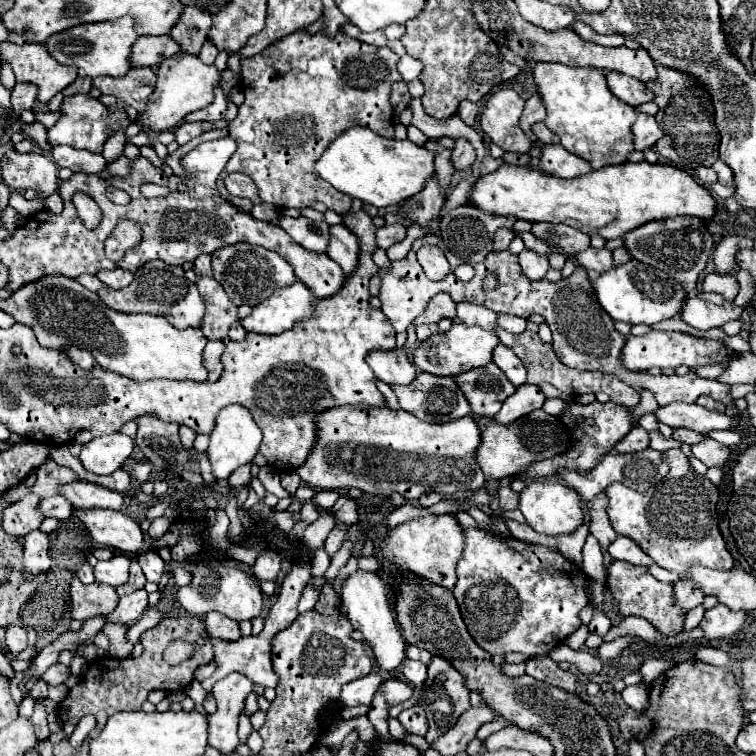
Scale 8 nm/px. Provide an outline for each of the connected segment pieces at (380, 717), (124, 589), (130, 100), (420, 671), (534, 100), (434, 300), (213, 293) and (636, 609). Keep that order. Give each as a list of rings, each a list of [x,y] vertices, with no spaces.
[[[390,678],[384,682],[384,686],[380,686],[380,690],[376,692],[376,698],[372,702],[372,708],[368,712],[368,718],[380,738],[394,740],[388,734],[388,710],[392,706],[406,702],[408,698],[412,698],[412,694],[414,694],[414,688],[406,680],[400,680],[400,678]]]
[[[134,558],[132,564],[130,564],[130,578],[128,578],[128,582],[120,584],[116,590],[118,590],[118,596],[124,596],[124,594],[130,594],[130,592],[134,592],[138,588],[144,588],[144,584],[146,584],[146,578],[144,578],[144,574],[140,570],[138,560]]]
[[[136,66],[124,78],[94,78],[92,86],[98,88],[102,94],[112,94],[122,100],[126,106],[144,112],[148,106],[148,98],[156,84],[154,68],[150,66]]]
[[[406,658],[402,664],[402,674],[412,686],[422,686],[422,682],[426,680],[426,666],[422,662]]]
[[[534,90],[534,94],[526,100],[526,108],[524,108],[524,114],[520,118],[520,124],[524,126],[524,132],[532,138],[532,142],[536,142],[536,136],[530,132],[530,126],[534,122],[544,120],[544,118],[546,118],[546,106],[544,106],[544,102],[540,98],[540,92]]]
[[[440,292],[440,294],[432,296],[424,314],[418,316],[412,322],[412,325],[417,327],[424,322],[438,322],[442,318],[450,318],[450,320],[456,318],[456,302],[446,292]]]
[[[200,254],[192,264],[194,264],[192,270],[196,274],[196,286],[206,304],[202,332],[210,340],[216,340],[216,338],[222,340],[222,338],[226,338],[228,328],[234,322],[240,322],[238,306],[228,300],[228,296],[224,294],[224,288],[212,278],[208,254]]]
[[[614,560],[612,566],[608,568],[608,588],[612,590],[614,600],[618,604],[618,612],[622,616],[642,616],[652,626],[656,626],[658,632],[666,636],[674,636],[682,630],[684,614],[676,610],[672,602],[672,584],[656,580],[644,566],[634,566],[630,562]]]

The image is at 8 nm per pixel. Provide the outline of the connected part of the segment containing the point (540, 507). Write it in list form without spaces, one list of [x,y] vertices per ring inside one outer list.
[[[532,480],[526,484],[526,488],[520,492],[520,510],[526,518],[526,522],[542,534],[560,536],[574,532],[584,522],[582,512],[582,500],[576,494],[574,488],[558,482],[558,480]]]

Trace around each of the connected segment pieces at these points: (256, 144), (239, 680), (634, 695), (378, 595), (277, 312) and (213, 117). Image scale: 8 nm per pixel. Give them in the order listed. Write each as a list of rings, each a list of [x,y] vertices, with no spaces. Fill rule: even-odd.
[[[298,30],[296,34],[284,36],[280,42],[268,46],[268,50],[256,54],[256,58],[242,58],[242,92],[246,100],[240,106],[238,116],[222,130],[210,130],[192,138],[188,144],[170,154],[166,162],[172,166],[174,176],[184,176],[180,158],[186,152],[206,140],[232,138],[238,148],[216,182],[216,188],[226,202],[244,212],[252,210],[250,200],[230,196],[222,184],[226,174],[246,172],[254,180],[260,198],[272,206],[308,208],[312,202],[320,200],[330,210],[344,214],[350,210],[352,198],[346,194],[336,194],[328,182],[314,174],[314,162],[320,158],[322,150],[326,150],[328,142],[336,138],[336,134],[352,126],[368,126],[384,138],[394,136],[390,84],[400,80],[396,70],[398,58],[400,56],[390,48],[376,48],[372,44],[356,42],[344,34],[326,38],[322,32],[308,34],[306,30]],[[268,52],[278,52],[278,56],[272,58]],[[282,122],[288,122],[286,132],[280,132],[278,128]]]
[[[232,672],[214,684],[218,710],[208,716],[208,744],[222,750],[222,754],[230,754],[238,744],[238,716],[244,710],[244,700],[250,692],[252,692],[252,682],[240,672]]]
[[[638,682],[634,686],[626,686],[622,690],[624,702],[634,710],[644,710],[648,706],[648,686],[644,682]]]
[[[358,568],[356,572],[348,574],[346,580],[342,582],[340,596],[342,596],[342,604],[346,606],[348,620],[352,622],[352,626],[356,630],[360,630],[364,634],[364,642],[368,642],[372,646],[372,652],[374,652],[378,666],[388,672],[398,668],[402,664],[402,660],[406,658],[406,654],[404,654],[406,644],[404,644],[404,638],[398,630],[398,626],[396,626],[396,620],[392,616],[388,592],[386,592],[386,586],[380,580],[380,576],[376,572],[366,572],[366,570]]]
[[[294,280],[294,284],[274,290],[270,298],[254,306],[252,314],[242,320],[242,326],[248,332],[280,334],[296,322],[312,318],[314,312],[316,296],[302,280]]]
[[[220,90],[220,94],[216,94],[214,102],[212,102],[208,108],[188,114],[188,116],[184,118],[184,122],[202,122],[202,120],[206,120],[206,122],[218,122],[218,120],[224,118],[224,114],[226,114],[226,96],[224,96],[224,92]]]

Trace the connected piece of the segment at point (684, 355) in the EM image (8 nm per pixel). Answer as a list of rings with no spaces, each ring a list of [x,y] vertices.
[[[650,330],[644,336],[628,336],[626,344],[622,348],[622,366],[628,370],[648,370],[652,366],[658,368],[678,368],[678,366],[688,366],[688,368],[698,368],[704,364],[716,364],[722,360],[728,360],[732,352],[718,340],[704,340],[704,338],[694,338],[682,332],[664,332],[664,330]]]

